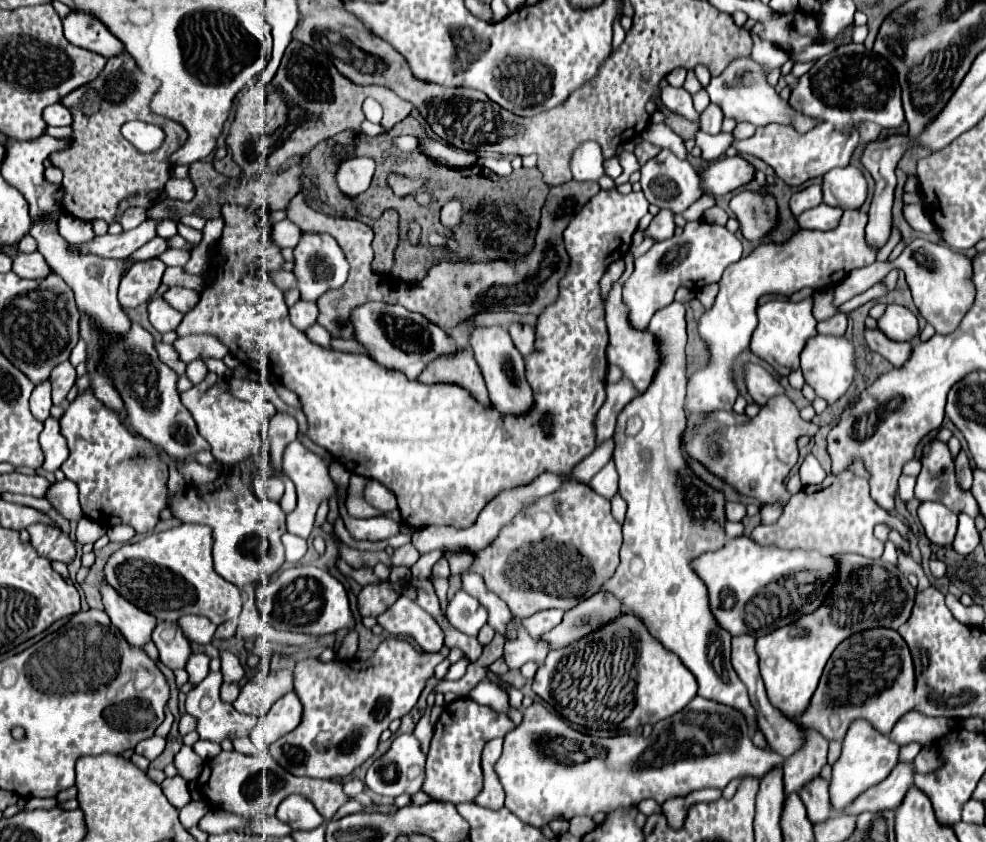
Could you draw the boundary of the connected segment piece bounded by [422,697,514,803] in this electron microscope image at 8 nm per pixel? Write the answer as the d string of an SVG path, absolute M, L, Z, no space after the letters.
M468 697L452 701L434 725L434 737L430 741L426 761L426 783L422 787L432 799L450 803L468 803L482 789L480 755L490 739L504 737L514 729L514 723L506 713L498 713L486 705L478 705Z

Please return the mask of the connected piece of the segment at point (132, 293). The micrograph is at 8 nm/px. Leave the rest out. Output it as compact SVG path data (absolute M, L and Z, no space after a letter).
M158 257L136 261L118 287L118 303L122 305L122 309L138 307L152 299L152 295L156 295L162 283L164 271L166 265Z

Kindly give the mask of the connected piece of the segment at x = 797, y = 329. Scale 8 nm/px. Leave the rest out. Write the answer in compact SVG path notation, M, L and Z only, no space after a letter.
M812 299L806 303L782 303L782 301L768 301L758 307L758 327L752 335L750 351L764 359L766 363L774 365L780 375L790 375L790 371L798 369L800 353L810 337L816 335L816 319L812 315Z

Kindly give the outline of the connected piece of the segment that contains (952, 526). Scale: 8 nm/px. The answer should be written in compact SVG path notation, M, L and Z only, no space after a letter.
M924 501L918 507L918 519L926 537L936 545L950 545L956 535L958 515L940 501Z

